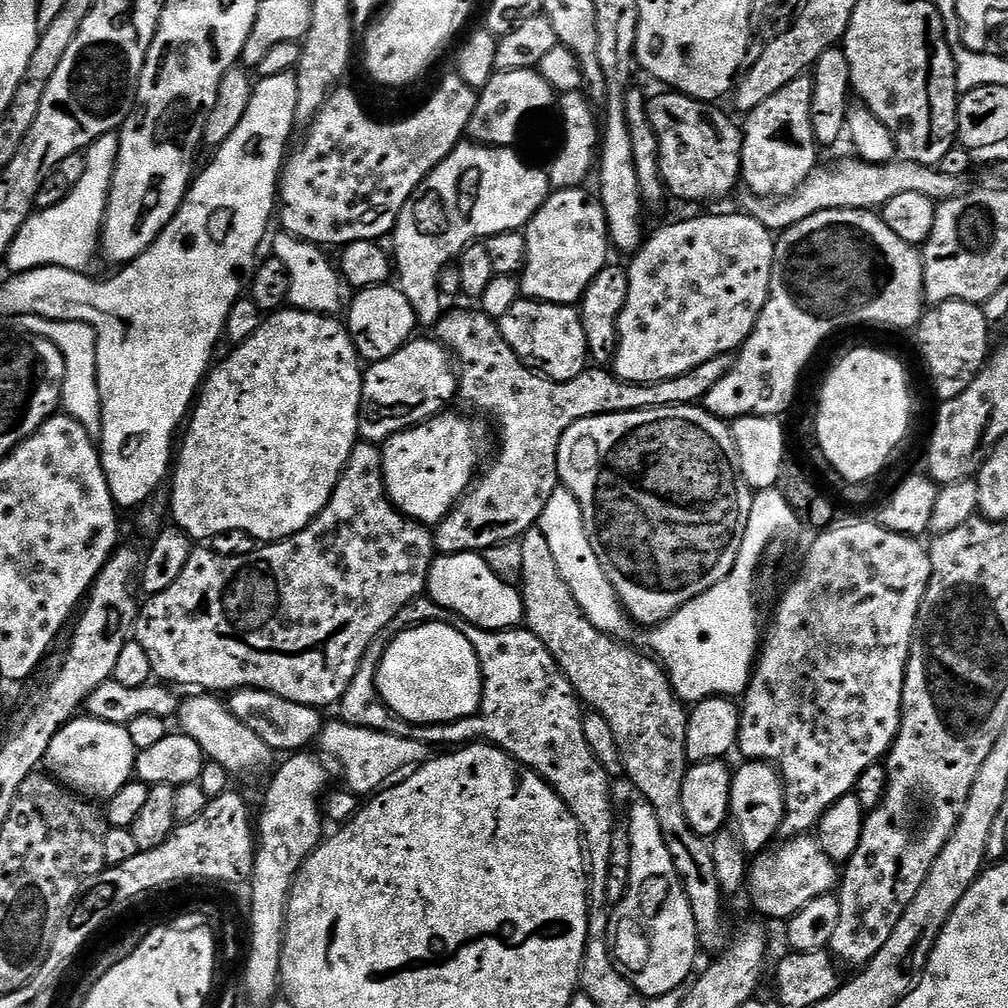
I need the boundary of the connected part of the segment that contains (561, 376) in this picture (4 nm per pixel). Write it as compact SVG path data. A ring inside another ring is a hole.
M519 298L498 320L506 342L520 361L533 372L554 382L570 382L589 367L586 330L579 311L570 304L547 304L544 300Z

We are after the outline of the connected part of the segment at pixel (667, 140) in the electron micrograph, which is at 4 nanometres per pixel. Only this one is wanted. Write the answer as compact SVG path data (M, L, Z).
M661 91L661 96L652 96L648 101L648 117L654 126L660 151L660 173L665 189L680 200L720 200L735 190L741 183L740 155L742 154L742 128L712 102L695 100L680 92Z

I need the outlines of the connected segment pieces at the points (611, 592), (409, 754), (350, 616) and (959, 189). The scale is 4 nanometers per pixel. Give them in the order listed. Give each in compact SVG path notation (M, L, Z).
M557 486L554 494L550 494L550 502L546 502L546 510L542 510L538 526L542 534L546 534L546 542L554 553L554 562L562 574L562 582L570 586L574 602L578 602L589 622L613 638L623 637L623 632L627 630L628 624L630 625L630 617L624 611L610 578L606 578L606 570L602 570L602 562L598 562L594 546L590 546L578 498L574 498L574 494L570 494L568 488Z
M336 718L333 724L332 721L325 723L324 729L320 732L318 748L321 748L319 751L329 761L337 760L340 763L340 768L344 771L344 780L348 783L345 784L347 791L355 793L360 798L371 797L400 783L401 780L410 778L410 774L417 772L430 759L429 745L421 740L402 738L395 736L393 732L375 732L369 728L359 728L344 723L340 718Z
M358 442L354 446L354 450L350 454L350 458L346 462L344 472L340 476L339 482L336 483L336 489L332 492L332 497L328 499L328 505L322 509L311 522L301 530L298 534L287 536L284 540L277 540L275 542L265 543L257 552L252 552L249 556L223 556L220 552L211 552L208 546L193 547L190 554L190 562L186 562L186 567L182 569L182 574L178 574L178 582L174 582L174 586L170 586L167 590L162 590L162 594L157 596L147 597L140 604L140 612L136 615L136 626L134 629L135 643L142 646L142 650L146 650L146 655L150 658L150 666L152 667L153 677L157 681L163 682L168 686L177 686L176 684L185 684L186 687L192 688L188 690L203 690L208 694L231 694L241 688L257 688L263 692L270 694L278 694L278 698L286 698L290 702L298 702L305 704L311 708L318 708L321 710L327 709L327 704L332 706L339 705L340 700L346 694L346 690L350 686L350 682L354 682L354 674L358 674L358 666L362 662L362 658L368 652L368 647L373 644L380 636L382 630L386 630L386 626L390 626L390 622L394 622L394 618L399 614L403 608L408 607L413 600L421 599L425 595L428 586L428 571L434 559L434 536L425 525L416 523L415 520L409 520L403 512L400 512L393 506L392 500L388 496L388 491L384 485L384 453L375 444L367 442Z
M859 158L851 159L844 160L833 168L817 167L793 196L761 198L745 195L743 211L762 222L762 226L766 226L769 232L779 234L784 229L792 228L798 222L826 210L880 210L886 202L890 202L890 198L898 198L898 194L922 194L934 202L943 202L961 195L966 188L961 177L942 174L936 166L916 164L903 158L897 158L890 164L867 164Z

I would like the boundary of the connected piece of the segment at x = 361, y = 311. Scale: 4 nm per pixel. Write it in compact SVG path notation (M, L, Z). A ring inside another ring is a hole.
M391 283L373 288L362 288L355 293L352 305L348 308L346 327L352 335L354 346L360 352L360 359L364 362L375 362L390 358L408 341L413 339L418 321L414 314L414 306L410 306L410 298L402 294L399 286Z

